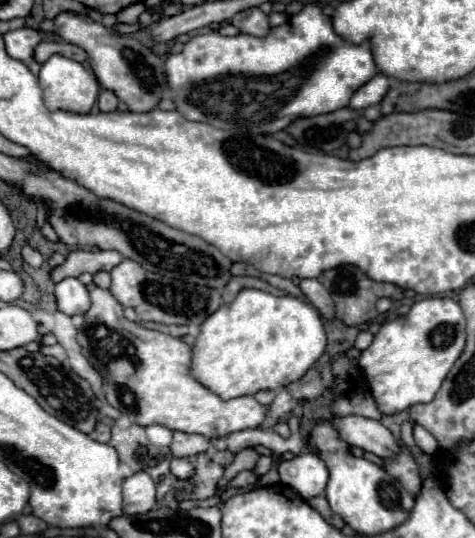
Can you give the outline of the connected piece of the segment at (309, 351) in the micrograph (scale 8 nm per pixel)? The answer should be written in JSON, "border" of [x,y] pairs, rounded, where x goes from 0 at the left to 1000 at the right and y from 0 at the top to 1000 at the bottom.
{"border":[[[509,537],[488,563],[467,567],[425,600],[421,623],[404,645],[404,697],[467,742],[535,734],[539,727],[581,723],[585,716],[606,716],[632,704],[669,671],[669,664],[682,656],[682,645],[686,619],[678,589],[669,574],[657,571],[644,556],[615,548],[581,552],[543,537]]]}

